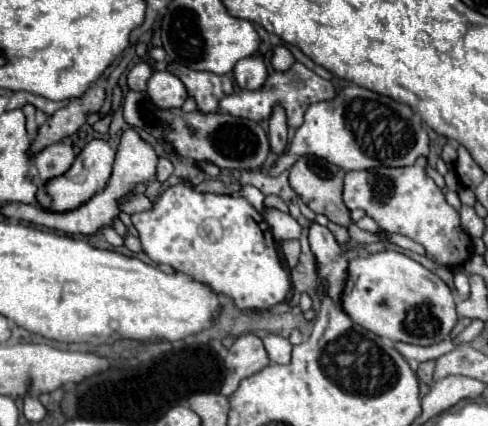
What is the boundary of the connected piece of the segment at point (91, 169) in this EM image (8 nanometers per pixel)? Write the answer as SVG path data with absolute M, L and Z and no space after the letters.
M94 138L90 140L80 156L76 158L76 162L72 164L72 168L58 176L58 178L52 178L48 180L46 184L42 184L38 188L38 204L46 210L52 210L52 212L66 212L66 210L74 210L78 208L80 204L84 204L90 196L94 196L96 192L100 192L104 188L104 184L108 182L110 178L110 172L112 172L112 164L114 164L114 156L116 156L116 150L110 146L108 140L102 140L102 138Z

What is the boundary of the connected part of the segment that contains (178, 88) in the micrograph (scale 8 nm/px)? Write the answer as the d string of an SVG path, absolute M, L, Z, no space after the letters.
M154 72L148 80L146 92L150 100L162 110L180 108L188 98L184 84L170 72Z

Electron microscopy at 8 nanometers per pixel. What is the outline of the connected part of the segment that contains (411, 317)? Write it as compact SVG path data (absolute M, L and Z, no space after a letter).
M376 252L350 260L342 308L374 334L420 346L442 342L458 322L452 290L434 272L400 252Z

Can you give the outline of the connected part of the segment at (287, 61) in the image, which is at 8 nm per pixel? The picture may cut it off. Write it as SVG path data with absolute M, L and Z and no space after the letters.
M276 44L272 48L272 58L270 58L270 64L274 70L288 70L292 64L294 64L294 56L290 54L290 50L282 44Z

